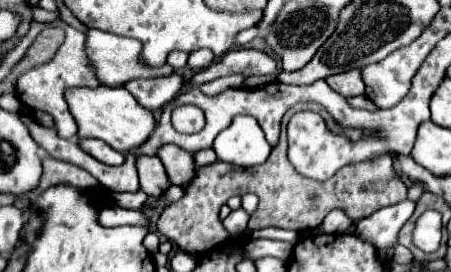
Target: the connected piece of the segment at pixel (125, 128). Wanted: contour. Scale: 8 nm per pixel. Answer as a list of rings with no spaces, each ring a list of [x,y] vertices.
[[[101,85],[95,89],[87,89],[87,87],[69,89],[65,97],[67,97],[69,109],[73,111],[73,117],[79,125],[77,137],[81,137],[81,139],[101,139],[101,141],[113,145],[113,149],[127,153],[127,151],[143,145],[155,129],[153,113],[149,109],[141,107],[125,87]]]

